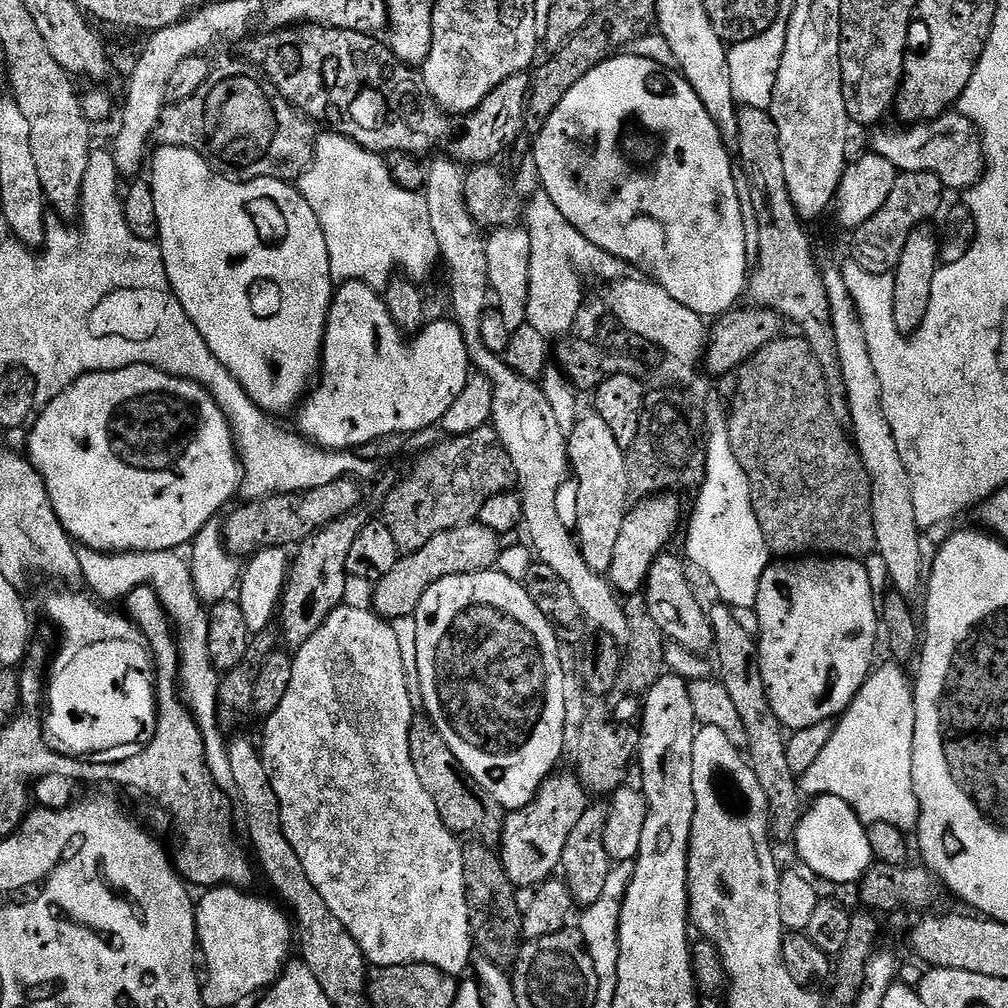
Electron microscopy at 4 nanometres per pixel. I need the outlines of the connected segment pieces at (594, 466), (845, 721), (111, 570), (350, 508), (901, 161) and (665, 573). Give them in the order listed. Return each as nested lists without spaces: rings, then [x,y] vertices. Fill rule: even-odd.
[[[595,414],[581,415],[572,432],[567,433],[567,438],[568,462],[574,480],[576,476],[580,483],[576,488],[574,532],[590,570],[606,574],[610,570],[610,562],[614,562],[614,546],[618,543],[618,533],[622,531],[624,513],[630,507],[628,458],[625,449],[618,446],[610,426]]]
[[[884,662],[869,672],[868,680],[852,699],[852,704],[835,721],[836,729],[826,742],[826,750],[818,754],[818,762],[810,766],[799,777],[800,790],[805,797],[833,796],[842,798],[854,810],[865,826],[878,822],[890,822],[890,826],[898,826],[905,834],[917,831],[920,823],[920,799],[914,790],[914,774],[912,773],[912,751],[914,750],[914,726],[916,725],[916,693],[914,680],[907,676],[905,669],[899,664]]]
[[[80,546],[77,547],[76,553],[78,554],[78,564],[82,568],[83,581],[87,582],[91,588],[89,591],[101,601],[123,601],[134,588],[145,586],[153,588],[158,594],[168,615],[168,621],[172,623],[172,630],[176,633],[181,689],[186,686],[220,686],[221,673],[217,672],[210,662],[208,608],[200,599],[198,590],[194,586],[191,563],[185,557],[183,560],[179,551],[109,554]]]
[[[349,478],[330,482],[330,486],[318,486],[309,492],[277,494],[264,500],[241,503],[241,508],[233,507],[223,517],[224,546],[237,558],[251,558],[267,548],[287,549],[288,544],[299,546],[330,522],[357,511],[361,507],[359,487],[361,485],[355,479]]]
[[[949,110],[944,115],[926,120],[922,124],[909,124],[880,132],[872,140],[871,151],[886,158],[902,172],[925,172],[934,174],[944,183],[945,189],[967,190],[980,181],[984,175],[984,147],[975,126],[959,110]]]
[[[669,554],[660,555],[648,571],[648,583],[642,589],[642,596],[648,599],[646,615],[660,628],[668,640],[681,644],[697,654],[713,651],[713,633],[709,613],[705,605],[700,605],[694,589],[688,585],[688,572],[684,569],[685,561]]]

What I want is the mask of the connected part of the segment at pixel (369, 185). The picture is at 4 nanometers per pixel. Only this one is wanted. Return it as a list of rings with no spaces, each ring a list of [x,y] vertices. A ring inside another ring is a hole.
[[[325,131],[316,139],[316,153],[312,164],[300,176],[298,187],[306,202],[310,202],[310,210],[314,210],[322,226],[322,234],[326,234],[326,250],[330,250],[333,281],[353,280],[384,290],[397,275],[396,268],[401,268],[404,271],[401,273],[413,282],[424,282],[438,268],[438,238],[434,238],[434,229],[430,227],[430,210],[424,196],[398,184],[392,176],[389,161],[381,153],[367,152],[350,138]]]

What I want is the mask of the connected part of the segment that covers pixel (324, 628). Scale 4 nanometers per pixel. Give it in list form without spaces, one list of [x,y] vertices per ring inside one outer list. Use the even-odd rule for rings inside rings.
[[[345,606],[335,608],[330,614],[330,618],[326,618],[326,622],[322,622],[322,626],[318,626],[318,630],[314,630],[310,642],[306,642],[300,648],[295,649],[292,661],[293,677],[290,681],[289,690],[287,690],[285,698],[282,699],[282,704],[274,710],[272,716],[263,721],[264,744],[262,743],[262,755],[266,766],[266,774],[270,778],[270,786],[274,786],[274,794],[278,794],[282,830],[286,834],[286,842],[290,842],[290,846],[294,846],[294,854],[298,854],[298,862],[302,862],[302,870],[306,870],[306,878],[310,878],[310,882],[314,882],[314,890],[318,890],[318,894],[322,894],[322,898],[326,901],[326,906],[330,906],[330,914],[334,914],[334,918],[338,918],[338,922],[342,922],[342,926],[346,926],[346,930],[352,935],[354,942],[358,942],[358,946],[369,965],[385,968],[386,966],[402,966],[403,964],[429,964],[438,970],[442,970],[448,976],[460,978],[467,973],[464,972],[467,968],[469,971],[470,961],[473,959],[472,952],[474,954],[474,941],[472,939],[472,927],[470,926],[470,914],[468,913],[468,899],[466,898],[466,882],[464,881],[464,867],[462,866],[464,849],[456,833],[451,832],[442,822],[442,818],[438,814],[438,806],[434,806],[434,798],[430,798],[430,794],[426,794],[426,790],[422,787],[422,781],[419,780],[418,774],[414,771],[414,762],[410,758],[410,730],[414,719],[412,696],[414,700],[414,692],[413,689],[412,692],[408,689],[410,672],[409,669],[408,672],[404,669],[404,652],[400,649],[400,640],[396,637],[396,632],[392,628],[395,627],[385,620],[383,616],[376,615],[375,611],[352,609]]]

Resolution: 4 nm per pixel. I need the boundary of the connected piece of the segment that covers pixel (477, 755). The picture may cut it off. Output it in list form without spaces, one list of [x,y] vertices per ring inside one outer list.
[[[489,570],[486,572],[475,572],[474,574],[462,574],[461,576],[451,576],[450,578],[442,578],[442,582],[434,582],[434,586],[430,586],[426,590],[426,594],[422,594],[422,602],[418,602],[414,623],[416,623],[416,672],[414,668],[414,676],[420,679],[420,692],[418,688],[418,696],[424,699],[424,708],[427,719],[431,720],[432,725],[438,730],[438,734],[442,734],[442,738],[446,738],[446,746],[450,746],[450,750],[454,750],[454,758],[458,758],[458,762],[462,762],[462,766],[470,774],[470,778],[474,778],[474,782],[478,782],[478,786],[482,786],[482,790],[490,790],[490,794],[494,794],[494,798],[503,806],[505,810],[515,810],[524,808],[535,800],[537,794],[540,793],[540,787],[544,785],[544,781],[557,771],[556,763],[560,760],[560,755],[564,752],[564,727],[568,724],[568,696],[564,693],[564,664],[560,661],[560,651],[562,645],[556,630],[553,628],[549,620],[544,617],[542,610],[538,610],[538,606],[534,606],[534,602],[530,598],[530,594],[526,591],[523,583],[519,579],[511,580],[506,573],[501,570]]]

